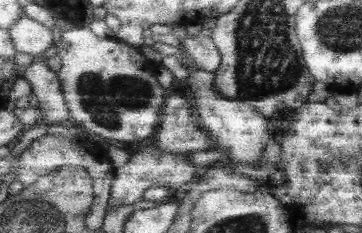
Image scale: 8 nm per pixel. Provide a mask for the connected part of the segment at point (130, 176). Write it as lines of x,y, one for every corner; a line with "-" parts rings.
155,144
143,147
128,157
127,163
115,168
107,198
107,208
137,203
143,192
152,186
166,186
170,191
186,188
195,181
200,170
189,164
187,153
160,152

